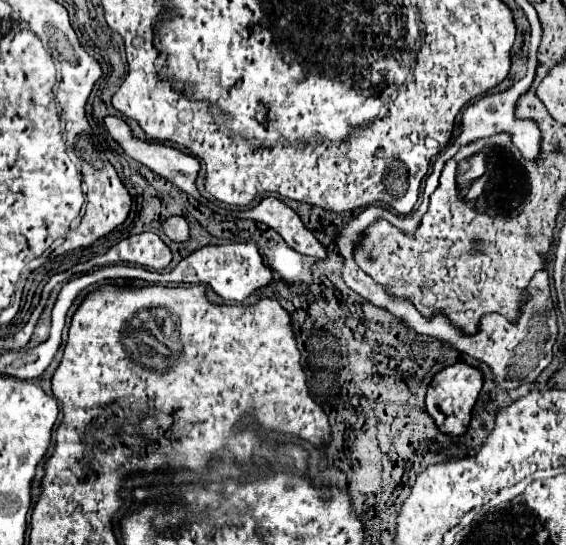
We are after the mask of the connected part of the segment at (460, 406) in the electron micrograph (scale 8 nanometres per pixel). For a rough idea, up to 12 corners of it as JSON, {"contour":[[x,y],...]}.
{"contour":[[447,365],[427,387],[425,409],[451,437],[463,435],[483,371]]}

